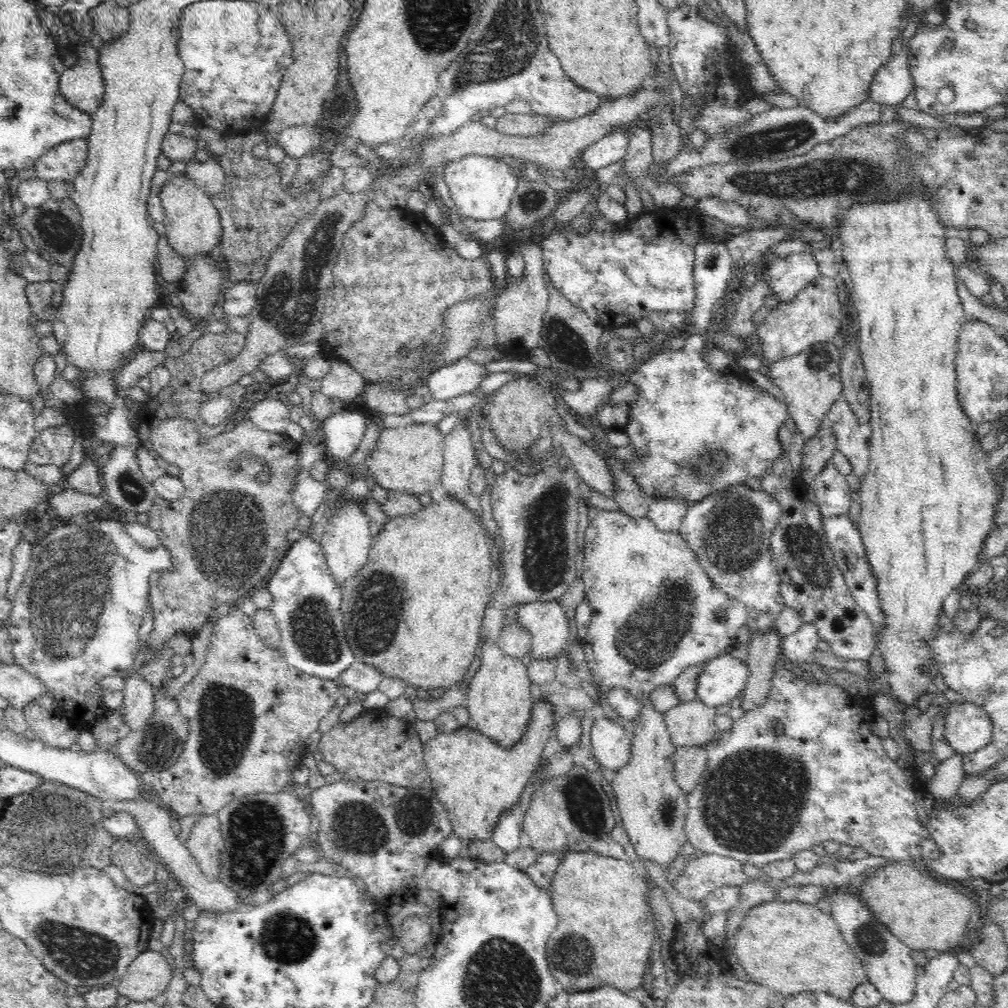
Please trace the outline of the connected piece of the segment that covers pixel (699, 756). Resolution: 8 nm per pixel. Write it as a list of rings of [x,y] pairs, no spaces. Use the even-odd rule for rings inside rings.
[[[680,746],[675,748],[674,774],[676,784],[687,794],[694,790],[706,768],[708,753],[706,747]]]

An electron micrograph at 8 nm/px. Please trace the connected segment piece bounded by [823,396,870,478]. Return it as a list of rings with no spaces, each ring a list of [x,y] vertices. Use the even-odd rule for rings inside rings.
[[[844,396],[832,405],[823,420],[823,426],[832,427],[836,435],[836,450],[842,452],[850,461],[852,473],[863,477],[870,464],[869,441],[862,434],[860,421]]]

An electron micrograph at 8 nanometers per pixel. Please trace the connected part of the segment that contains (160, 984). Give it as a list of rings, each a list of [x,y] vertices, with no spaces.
[[[148,949],[139,954],[120,979],[117,991],[130,1001],[150,1004],[166,990],[175,965],[166,952]]]

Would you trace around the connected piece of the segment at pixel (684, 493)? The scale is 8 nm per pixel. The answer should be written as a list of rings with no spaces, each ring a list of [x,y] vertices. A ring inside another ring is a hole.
[[[700,242],[695,250],[694,268],[693,278],[696,287],[696,296],[694,298],[694,310],[689,313],[689,318],[692,321],[695,332],[686,339],[686,344],[683,349],[674,351],[666,347],[663,351],[661,350],[651,356],[647,361],[644,360],[642,364],[637,364],[632,370],[632,375],[628,380],[625,380],[632,382],[632,385],[636,385],[636,388],[638,388],[637,397],[631,402],[628,424],[624,430],[629,436],[630,446],[635,448],[635,459],[625,464],[626,472],[635,478],[636,484],[645,494],[646,500],[656,498],[656,496],[663,496],[663,498],[685,498],[685,502],[687,502],[689,506],[700,502],[700,500],[706,498],[708,494],[718,492],[718,490],[722,490],[722,488],[734,486],[734,484],[746,484],[748,478],[764,478],[764,474],[767,474],[768,470],[772,468],[772,464],[783,456],[784,450],[778,441],[778,428],[784,426],[786,420],[790,417],[787,404],[784,401],[780,401],[758,386],[753,386],[753,381],[747,376],[740,376],[738,370],[737,374],[735,374],[732,367],[724,368],[721,371],[714,371],[708,368],[708,362],[706,362],[707,350],[705,349],[705,340],[707,339],[706,328],[708,329],[709,325],[715,324],[710,314],[712,314],[716,303],[723,302],[730,296],[727,292],[726,284],[728,284],[728,280],[730,280],[732,276],[733,264],[726,244],[723,244],[723,242],[720,242],[720,244],[705,244],[705,242]]]

